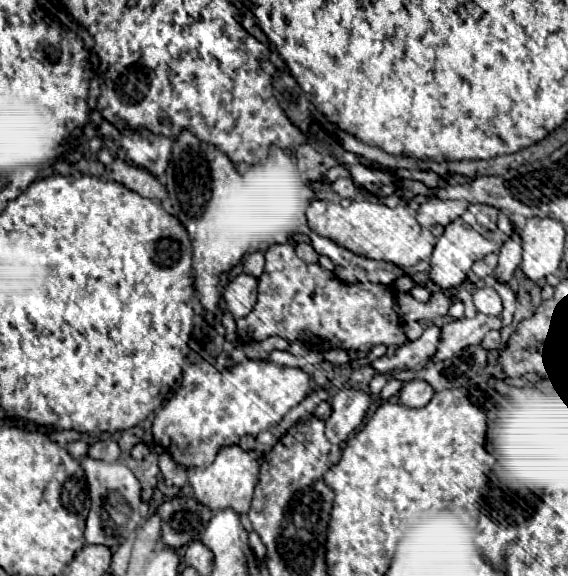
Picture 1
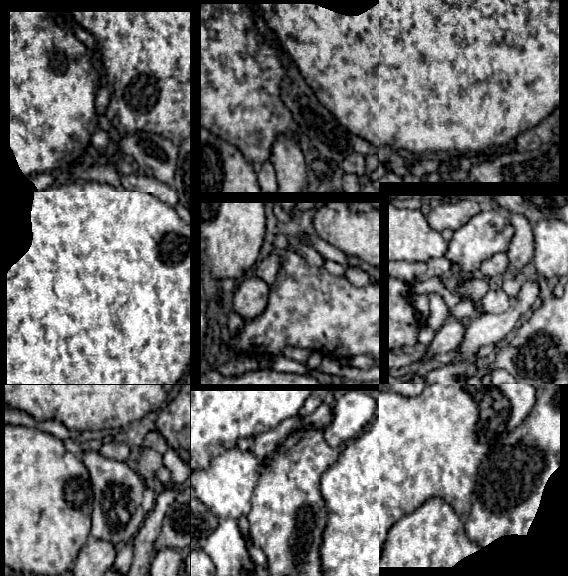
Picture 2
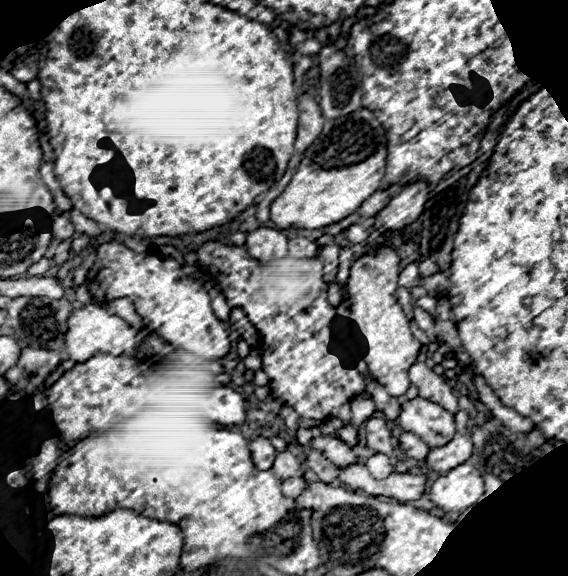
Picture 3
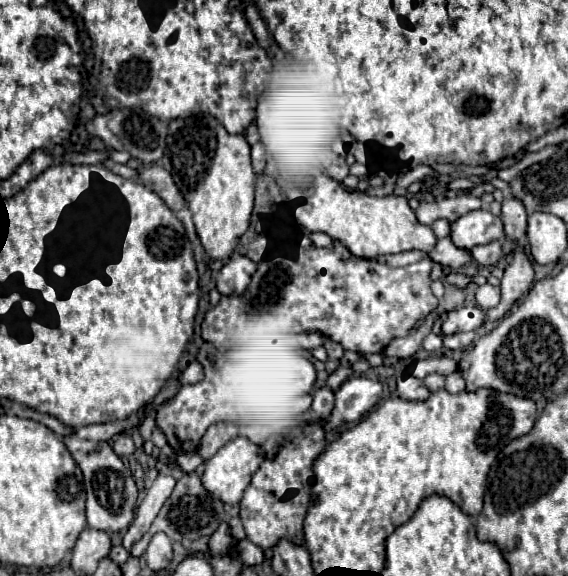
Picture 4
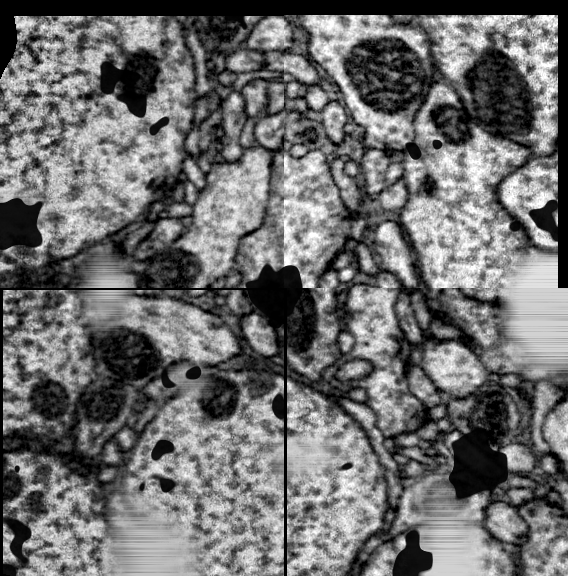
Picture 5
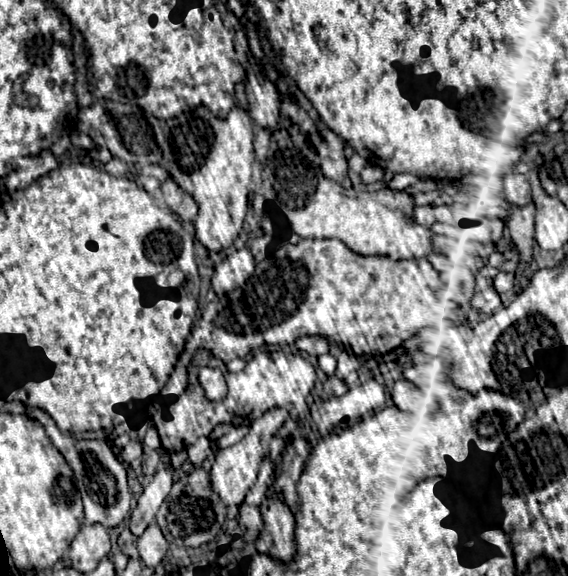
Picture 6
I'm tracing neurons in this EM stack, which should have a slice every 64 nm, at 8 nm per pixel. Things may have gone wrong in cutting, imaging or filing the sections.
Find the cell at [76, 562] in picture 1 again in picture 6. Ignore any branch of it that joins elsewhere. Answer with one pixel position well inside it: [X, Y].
[92, 542]

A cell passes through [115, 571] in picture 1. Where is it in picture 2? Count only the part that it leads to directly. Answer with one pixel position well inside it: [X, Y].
[124, 559]

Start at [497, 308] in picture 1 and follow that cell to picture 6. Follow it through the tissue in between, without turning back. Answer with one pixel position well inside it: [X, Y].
[505, 282]

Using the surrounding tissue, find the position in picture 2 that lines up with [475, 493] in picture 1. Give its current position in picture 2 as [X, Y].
[467, 484]

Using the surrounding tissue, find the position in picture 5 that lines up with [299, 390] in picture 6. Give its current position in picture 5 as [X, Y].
[381, 288]

